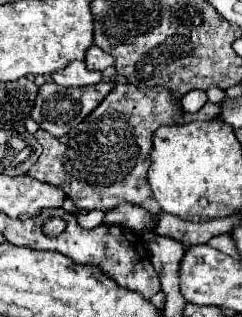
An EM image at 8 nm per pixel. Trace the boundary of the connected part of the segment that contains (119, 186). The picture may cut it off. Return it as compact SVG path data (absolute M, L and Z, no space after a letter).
M116 83L108 97L64 137L52 137L42 129L34 133L36 141L42 145L42 155L36 165L32 165L28 175L60 187L80 209L110 211L122 201L140 205L152 195L146 177L150 167L148 153L152 149L152 133L160 125L184 123L184 117L190 121L210 121L218 113L218 105L206 103L200 113L184 115L170 89L140 89L130 83Z

